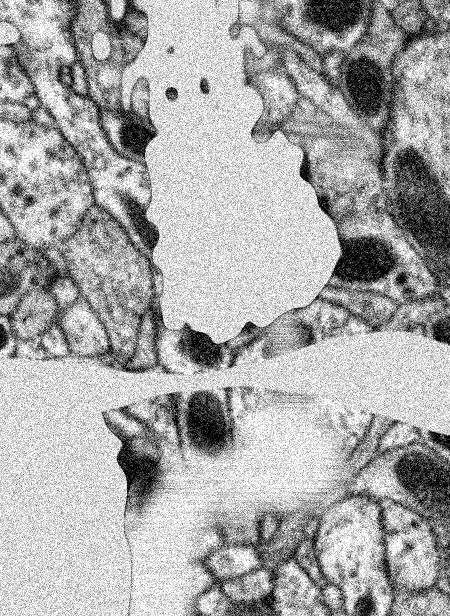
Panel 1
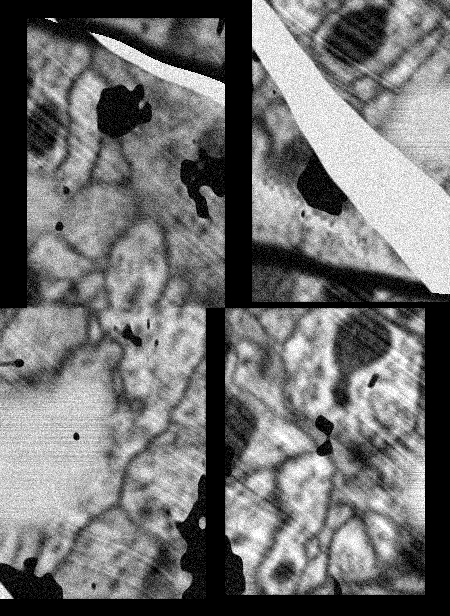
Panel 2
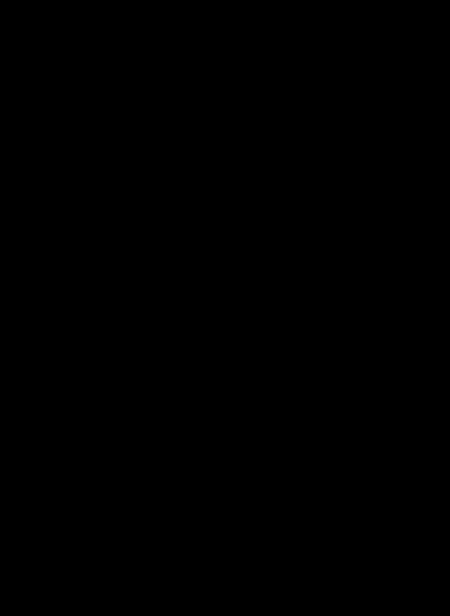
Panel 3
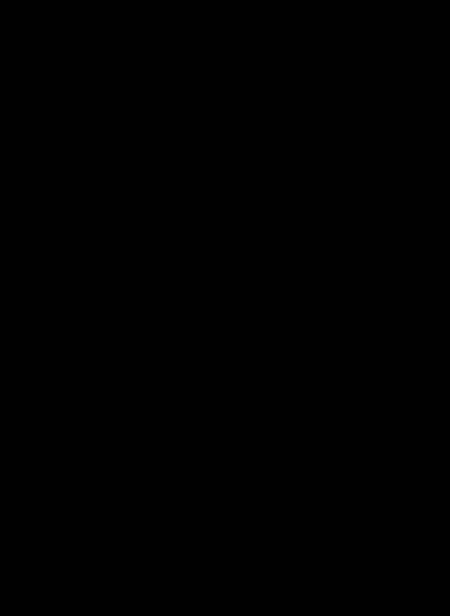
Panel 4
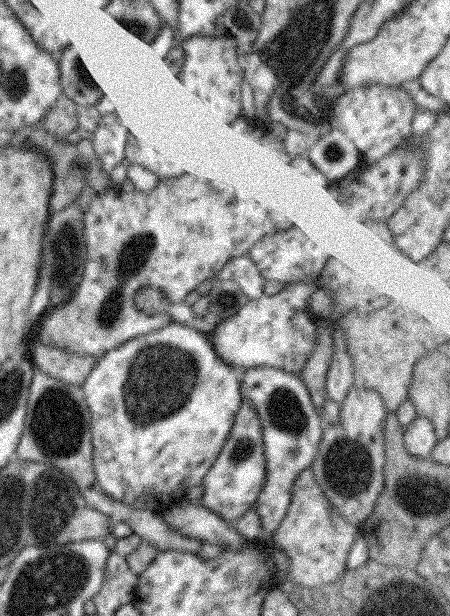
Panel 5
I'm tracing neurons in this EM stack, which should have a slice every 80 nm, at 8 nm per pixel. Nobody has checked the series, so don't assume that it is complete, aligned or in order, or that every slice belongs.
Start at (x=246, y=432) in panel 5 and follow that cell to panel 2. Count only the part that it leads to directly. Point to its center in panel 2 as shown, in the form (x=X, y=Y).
(x=42, y=143)

